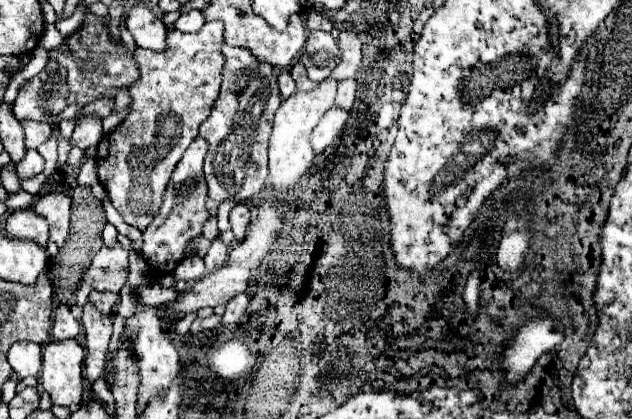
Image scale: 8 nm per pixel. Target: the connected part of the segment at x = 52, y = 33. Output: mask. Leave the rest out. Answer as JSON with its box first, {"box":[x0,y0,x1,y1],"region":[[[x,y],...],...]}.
{"box":[40,22,64,50],"region":[[[50,22],[50,24],[46,24],[46,26],[44,26],[44,36],[42,36],[40,44],[42,44],[46,50],[50,50],[50,48],[60,46],[60,44],[62,44],[62,38],[64,38],[64,36],[58,32],[56,24],[54,24],[54,22]]]}

